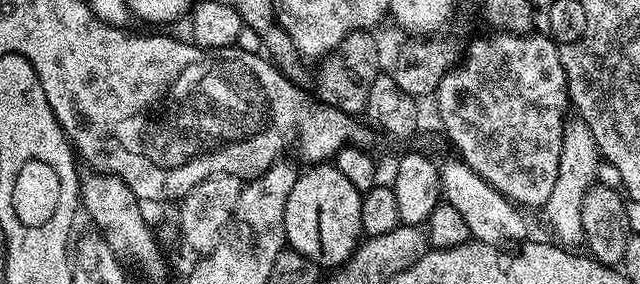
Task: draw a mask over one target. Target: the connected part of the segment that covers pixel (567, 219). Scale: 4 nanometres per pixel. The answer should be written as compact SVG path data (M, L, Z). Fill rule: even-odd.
M574 115L567 120L564 135L560 143L560 165L556 171L556 183L552 186L552 195L548 195L546 204L541 206L540 213L546 216L546 225L554 232L553 240L563 247L578 247L583 244L582 224L580 223L580 203L584 195L599 180L598 165L600 154L588 123Z

